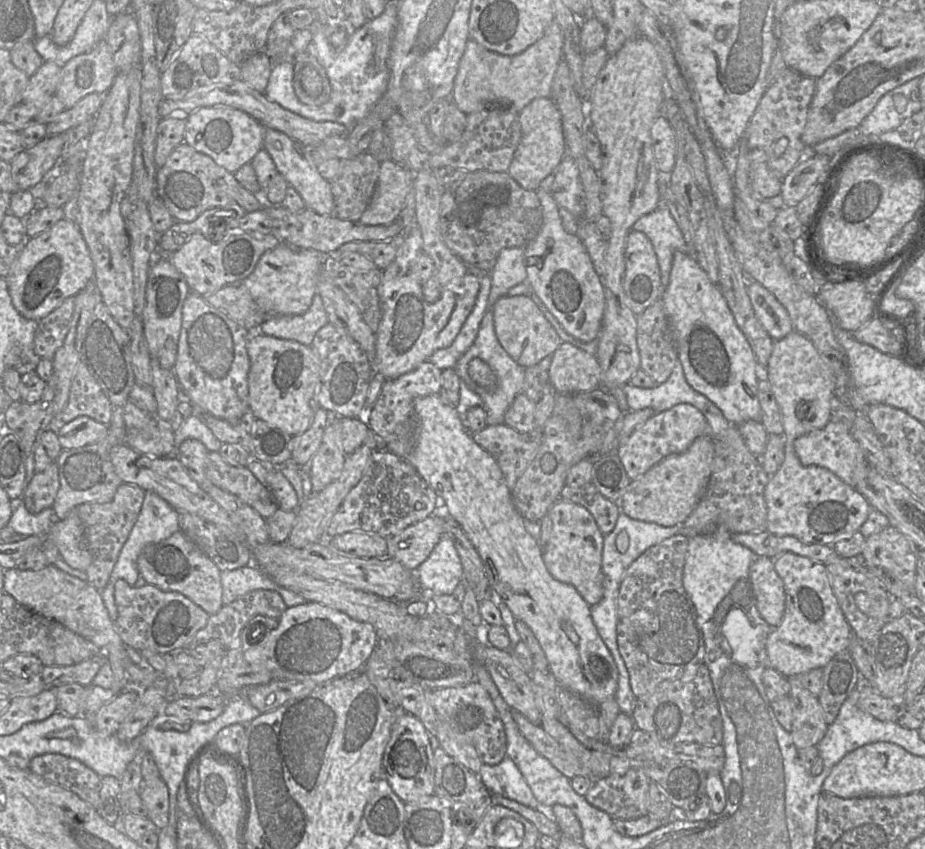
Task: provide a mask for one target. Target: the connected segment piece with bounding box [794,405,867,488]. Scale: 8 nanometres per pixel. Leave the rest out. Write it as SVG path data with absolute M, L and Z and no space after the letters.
M841 405L838 410L834 408L831 419L824 428L800 436L794 442L794 450L803 465L826 468L854 488L867 466L864 453L851 434L856 414L856 410L847 405Z

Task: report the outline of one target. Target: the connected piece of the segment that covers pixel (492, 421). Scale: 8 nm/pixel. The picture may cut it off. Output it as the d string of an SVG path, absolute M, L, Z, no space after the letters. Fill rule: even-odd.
M489 310L481 321L475 341L459 358L453 369L469 390L476 392L482 397L481 407L483 407L486 411L487 425L492 426L504 423L505 415L509 406L511 405L515 397L523 392L525 381L525 367L520 366L518 363L516 363L500 344L495 333L493 316ZM474 357L478 357L481 360L485 361L494 370L497 376L497 387L494 391L487 391L476 385L473 381L470 381L470 377L467 372L467 366L469 361Z

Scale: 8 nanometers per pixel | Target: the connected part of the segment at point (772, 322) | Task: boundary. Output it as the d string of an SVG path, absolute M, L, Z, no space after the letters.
M750 280L747 292L756 317L775 341L795 330L786 308L761 283Z

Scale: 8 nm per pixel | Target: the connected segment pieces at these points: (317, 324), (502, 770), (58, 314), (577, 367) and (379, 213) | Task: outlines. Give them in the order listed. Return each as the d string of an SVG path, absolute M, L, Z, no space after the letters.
M317 292L304 314L269 317L261 324L260 329L263 335L311 345L316 333L328 322L323 301Z
M505 757L497 765L484 764L478 774L492 794L531 808L540 806L520 770L510 758Z
M75 297L66 298L60 306L38 321L34 346L40 358L52 358L63 345L73 315Z
M562 343L552 355L549 382L556 393L575 394L597 389L603 383L603 372L596 355Z
M392 160L382 161L374 194L359 222L366 225L392 223L398 219L411 189L411 171Z

